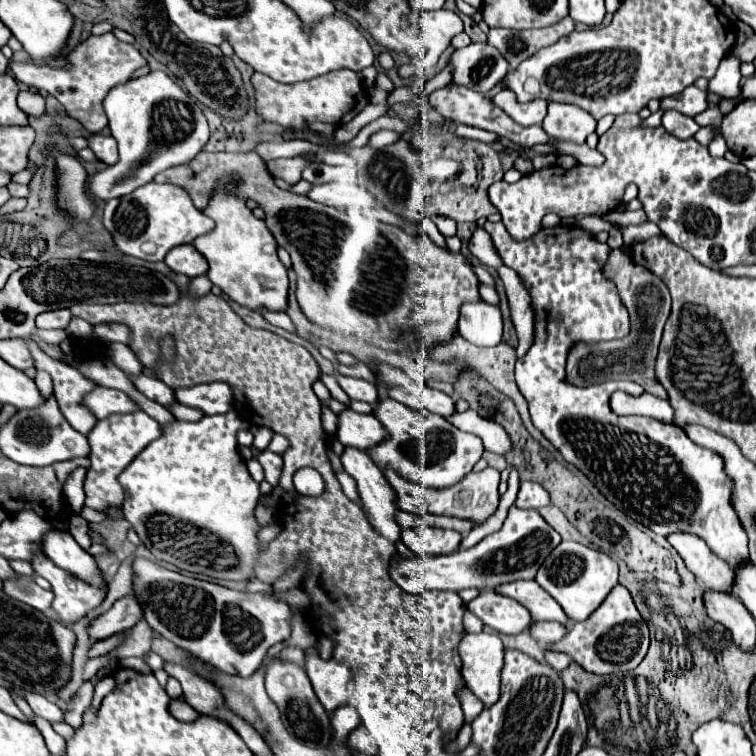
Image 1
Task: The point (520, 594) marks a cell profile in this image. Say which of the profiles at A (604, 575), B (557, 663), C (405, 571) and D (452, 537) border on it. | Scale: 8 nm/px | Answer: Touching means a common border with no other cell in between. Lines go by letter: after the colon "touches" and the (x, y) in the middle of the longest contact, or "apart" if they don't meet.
A: touches (554, 600)
B: apart
C: touches (514, 581)
D: apart

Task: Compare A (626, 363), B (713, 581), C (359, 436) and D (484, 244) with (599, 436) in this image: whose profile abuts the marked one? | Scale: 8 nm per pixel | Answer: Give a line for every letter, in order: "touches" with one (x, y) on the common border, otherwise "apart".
A: touches (600, 341)
B: touches (706, 544)
C: apart
D: touches (493, 245)

